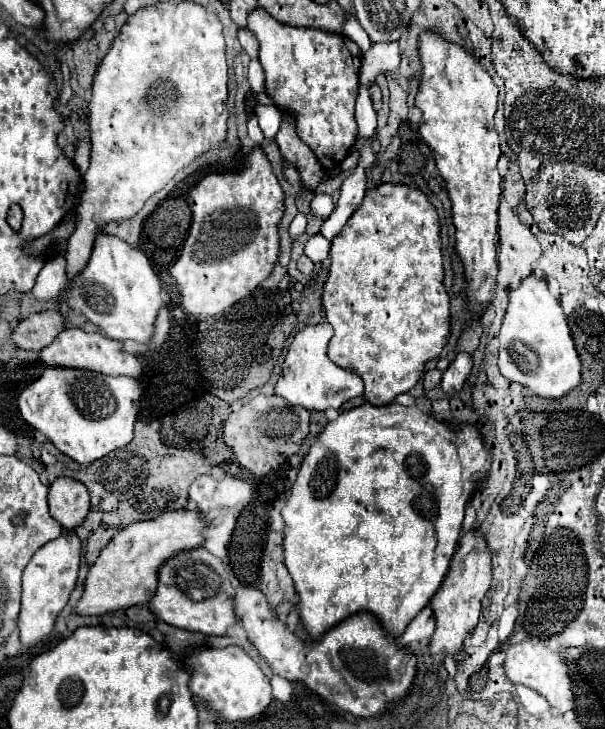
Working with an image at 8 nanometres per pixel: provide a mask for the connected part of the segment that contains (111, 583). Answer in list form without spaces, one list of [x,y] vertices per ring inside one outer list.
[[[196,510],[166,512],[156,520],[134,522],[122,528],[90,568],[84,584],[84,594],[78,600],[74,612],[78,616],[102,616],[108,612],[126,610],[136,604],[146,604],[150,596],[154,596],[158,564],[162,564],[162,560],[168,560],[176,552],[202,546],[204,540],[200,534],[204,528],[206,520]]]

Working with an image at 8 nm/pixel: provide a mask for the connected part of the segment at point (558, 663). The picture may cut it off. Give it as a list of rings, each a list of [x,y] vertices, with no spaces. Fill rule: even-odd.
[[[522,642],[512,644],[506,648],[506,660],[504,660],[504,674],[512,684],[522,684],[538,694],[542,694],[552,708],[558,712],[568,712],[574,708],[574,694],[572,694],[572,682],[570,674],[566,672],[566,664],[560,654],[552,654],[544,644],[534,642]]]

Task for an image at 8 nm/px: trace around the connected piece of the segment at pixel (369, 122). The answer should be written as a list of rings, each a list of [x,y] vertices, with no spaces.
[[[360,86],[356,100],[356,124],[358,124],[358,140],[370,138],[377,128],[377,114],[370,102],[370,92],[366,86]]]

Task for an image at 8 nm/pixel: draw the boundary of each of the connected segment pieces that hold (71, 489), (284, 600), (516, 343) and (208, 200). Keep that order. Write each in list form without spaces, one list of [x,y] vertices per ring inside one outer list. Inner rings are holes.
[[[56,478],[48,492],[50,514],[62,524],[64,530],[74,530],[88,514],[90,496],[82,482],[74,478]]]
[[[272,532],[268,536],[264,558],[262,558],[262,574],[260,574],[260,590],[266,596],[272,612],[286,620],[290,610],[296,604],[294,586],[290,574],[282,562],[282,534]]]
[[[534,274],[526,276],[518,288],[508,290],[508,308],[500,328],[498,366],[508,380],[528,386],[536,396],[560,398],[580,382],[580,358],[574,350],[566,314],[558,298]]]
[[[256,148],[243,165],[240,172],[212,172],[205,175],[188,193],[192,226],[180,258],[170,268],[170,276],[178,280],[180,306],[186,314],[206,318],[232,306],[236,300],[248,296],[256,286],[260,286],[278,260],[278,222],[284,212],[282,186],[260,148]]]

